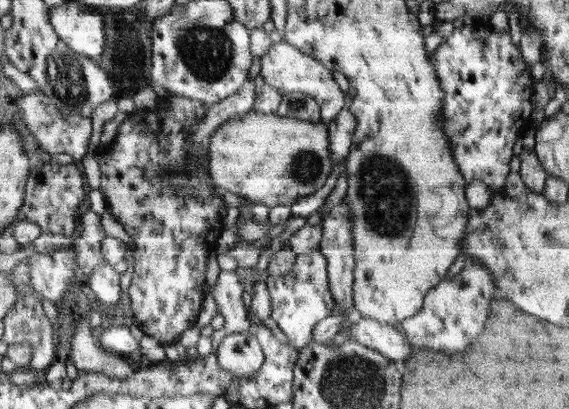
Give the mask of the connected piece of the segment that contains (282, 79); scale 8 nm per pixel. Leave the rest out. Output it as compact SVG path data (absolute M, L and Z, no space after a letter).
M281 40L275 43L270 53L266 53L261 62L260 74L266 85L276 88L282 95L291 92L303 92L318 101L321 106L322 122L329 126L343 110L346 104L346 96L340 88L340 84L334 80L332 69L326 68L319 60L310 57L299 48L292 46L288 41Z

